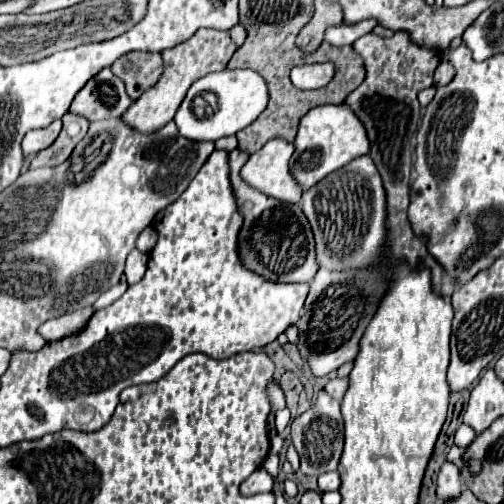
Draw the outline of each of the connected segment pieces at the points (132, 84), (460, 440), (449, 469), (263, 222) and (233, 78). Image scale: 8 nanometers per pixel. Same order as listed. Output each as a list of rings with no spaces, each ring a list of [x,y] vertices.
[[[132,52],[114,62],[112,70],[128,86],[128,96],[136,100],[146,88],[154,86],[160,78],[160,54]]]
[[[462,424],[458,430],[456,430],[456,444],[464,450],[472,440],[474,440],[474,436],[476,436],[476,432],[474,430],[470,430],[466,424]]]
[[[444,462],[438,474],[438,498],[444,502],[448,498],[456,498],[464,490],[460,480],[460,470],[452,462]]]
[[[232,150],[228,154],[230,166],[230,182],[236,200],[250,200],[252,208],[244,212],[244,224],[238,234],[238,256],[240,262],[256,272],[258,276],[272,280],[272,282],[310,282],[316,274],[316,256],[314,256],[314,236],[310,224],[298,204],[286,204],[274,198],[260,194],[258,190],[250,188],[240,178],[240,168],[248,160],[248,154],[242,150]]]
[[[226,68],[222,72],[208,74],[190,86],[184,102],[174,116],[174,122],[184,138],[196,142],[216,142],[218,138],[234,136],[236,132],[250,126],[264,112],[266,104],[268,88],[258,72]]]

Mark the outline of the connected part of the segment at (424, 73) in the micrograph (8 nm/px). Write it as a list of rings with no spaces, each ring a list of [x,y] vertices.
[[[394,32],[390,38],[380,38],[374,34],[366,34],[358,38],[354,44],[354,50],[362,56],[366,66],[366,78],[364,82],[354,88],[346,100],[344,106],[348,106],[364,124],[370,140],[370,156],[384,180],[384,188],[388,194],[388,230],[390,230],[390,256],[392,258],[406,258],[410,266],[428,266],[432,270],[432,286],[434,290],[440,290],[442,278],[444,278],[444,266],[438,264],[436,258],[428,252],[428,238],[416,236],[410,220],[408,220],[408,202],[410,202],[410,140],[416,132],[416,126],[420,122],[420,104],[418,104],[418,92],[424,88],[434,86],[434,70],[440,64],[440,54],[428,48],[422,48],[414,42],[410,42],[410,36],[400,32]]]

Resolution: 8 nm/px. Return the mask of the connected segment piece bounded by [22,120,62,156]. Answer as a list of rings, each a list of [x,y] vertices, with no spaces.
[[[54,120],[50,126],[46,128],[40,128],[40,130],[30,130],[24,140],[22,140],[22,152],[24,156],[34,156],[38,154],[40,150],[48,148],[60,134],[60,128],[62,128],[62,122],[60,120]]]

